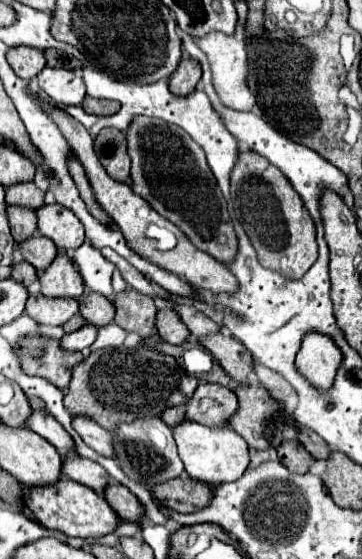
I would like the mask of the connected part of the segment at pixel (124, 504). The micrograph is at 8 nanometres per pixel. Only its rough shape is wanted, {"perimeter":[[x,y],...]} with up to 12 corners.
{"perimeter":[[123,485],[105,489],[105,499],[125,521],[145,515],[139,499]]}

